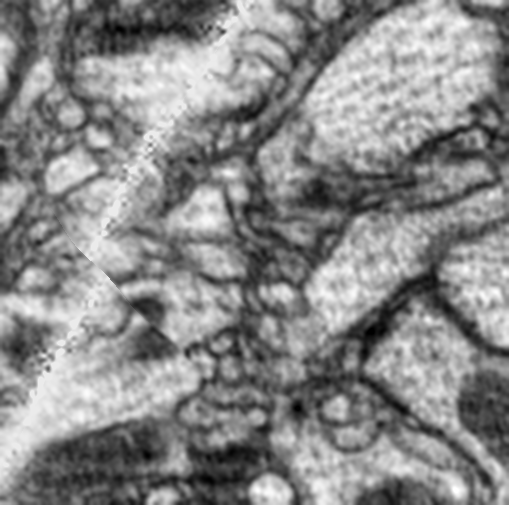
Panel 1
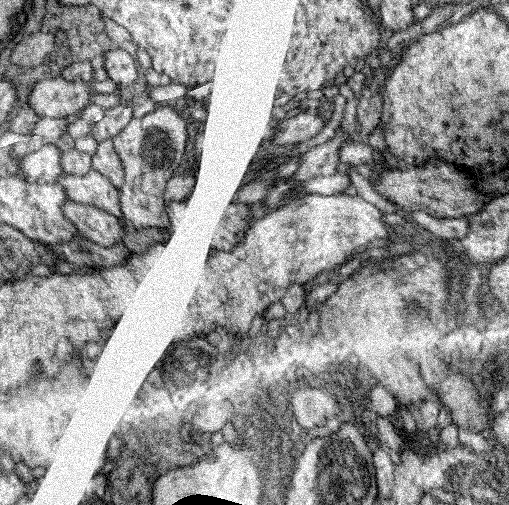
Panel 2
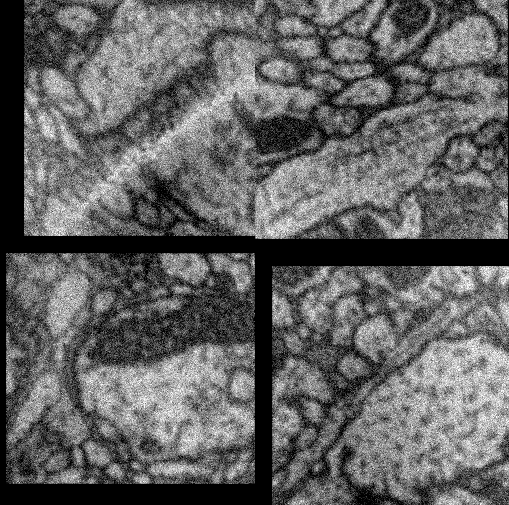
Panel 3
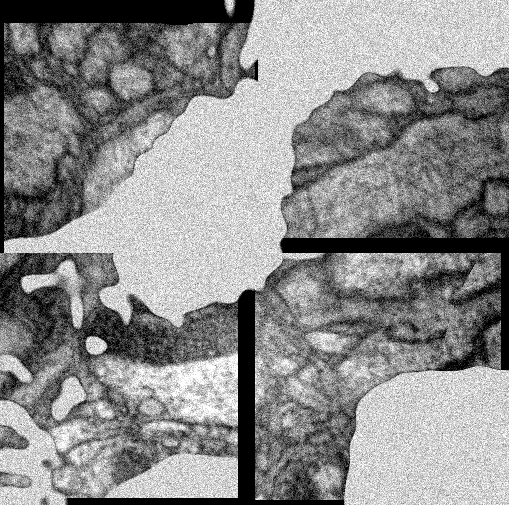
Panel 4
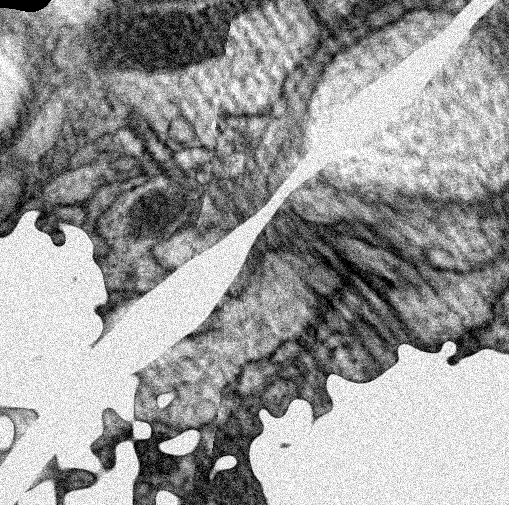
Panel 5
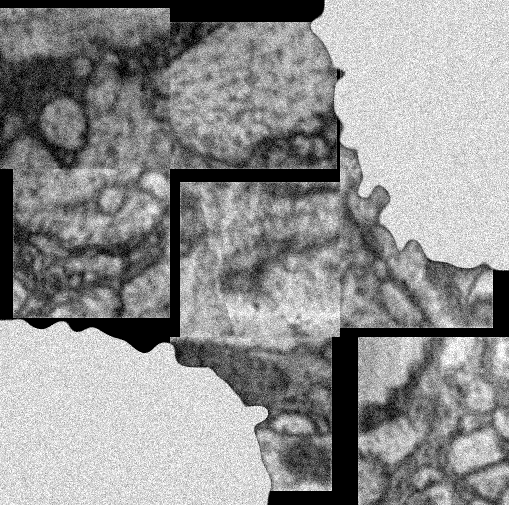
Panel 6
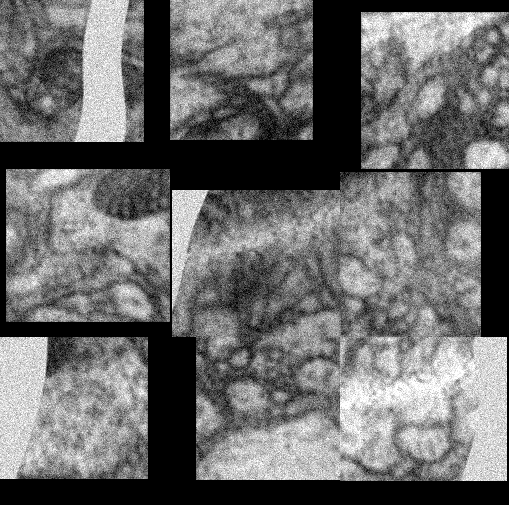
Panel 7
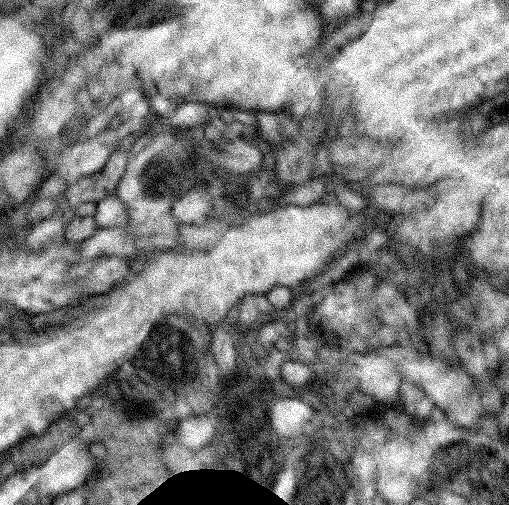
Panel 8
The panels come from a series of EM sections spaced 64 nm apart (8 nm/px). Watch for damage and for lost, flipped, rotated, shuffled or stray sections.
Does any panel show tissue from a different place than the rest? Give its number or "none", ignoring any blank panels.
none

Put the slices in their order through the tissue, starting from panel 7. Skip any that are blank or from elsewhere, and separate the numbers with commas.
7, 2, 8, 5, 4, 3, 1, 6

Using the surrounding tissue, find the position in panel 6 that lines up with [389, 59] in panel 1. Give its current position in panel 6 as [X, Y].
[247, 55]

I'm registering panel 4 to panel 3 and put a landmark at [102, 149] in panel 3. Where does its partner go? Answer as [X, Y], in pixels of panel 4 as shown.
[333, 423]

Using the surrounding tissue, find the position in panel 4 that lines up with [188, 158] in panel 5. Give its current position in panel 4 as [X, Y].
[155, 427]

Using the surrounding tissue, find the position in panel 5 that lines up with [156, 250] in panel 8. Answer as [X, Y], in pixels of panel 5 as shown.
[126, 295]

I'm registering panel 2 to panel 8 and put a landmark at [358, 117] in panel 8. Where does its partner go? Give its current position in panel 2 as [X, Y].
[388, 128]

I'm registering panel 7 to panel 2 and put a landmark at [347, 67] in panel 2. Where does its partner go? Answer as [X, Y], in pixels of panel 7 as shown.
[143, 447]

